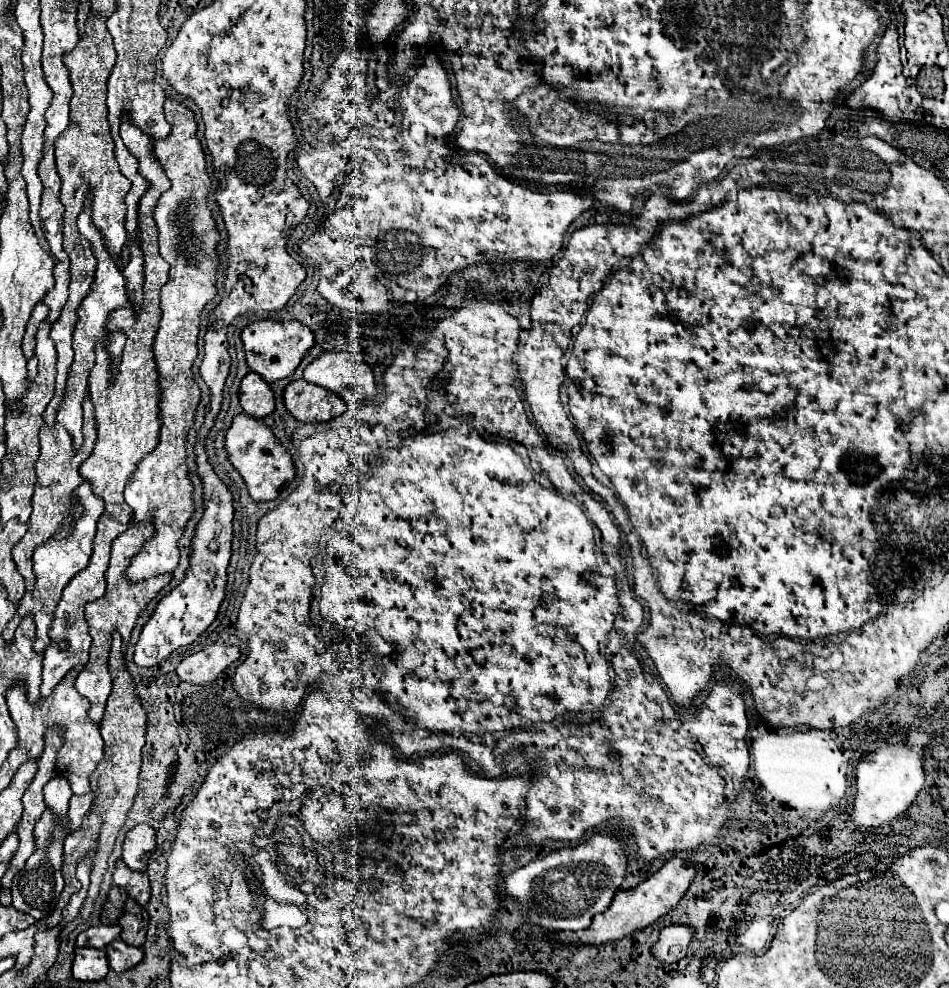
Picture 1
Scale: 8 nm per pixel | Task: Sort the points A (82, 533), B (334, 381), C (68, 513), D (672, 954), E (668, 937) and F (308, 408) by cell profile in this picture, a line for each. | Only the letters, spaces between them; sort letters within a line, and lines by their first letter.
A
B
C
D E
F

